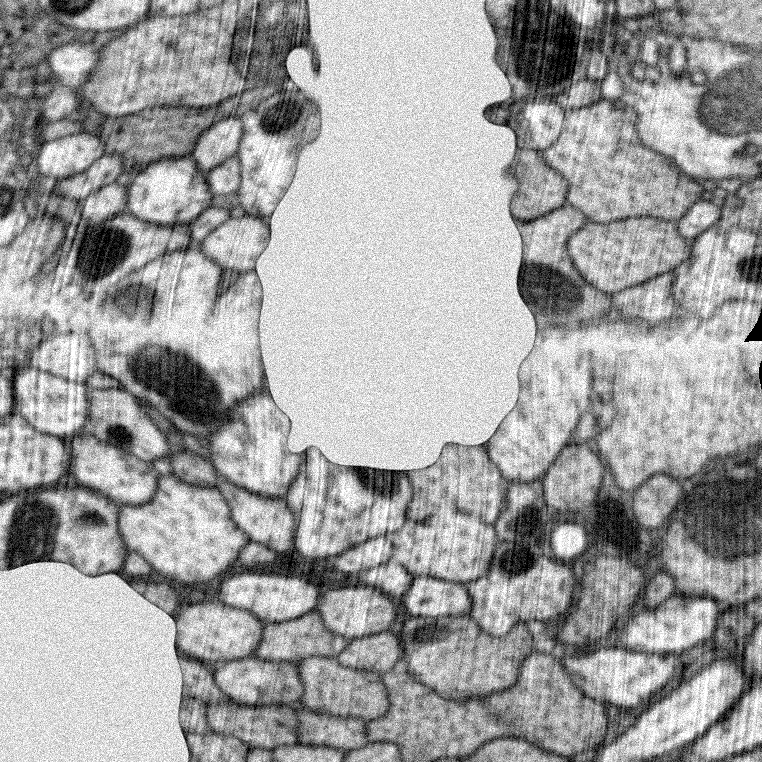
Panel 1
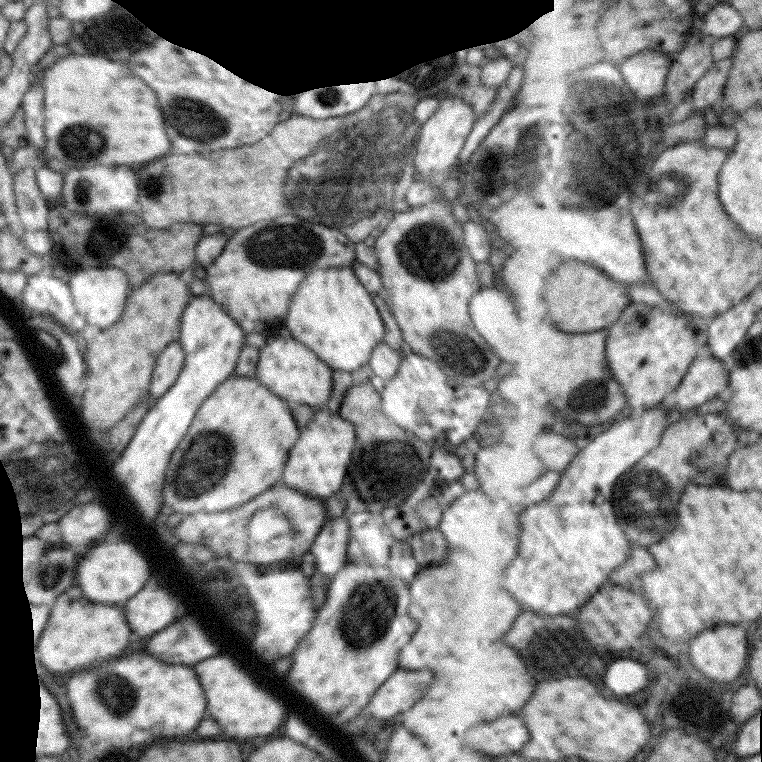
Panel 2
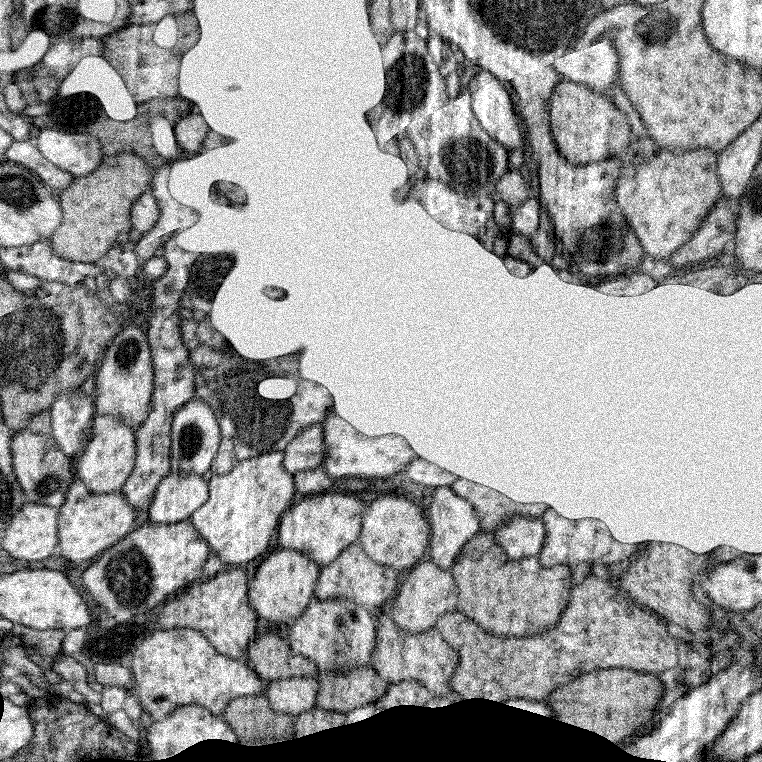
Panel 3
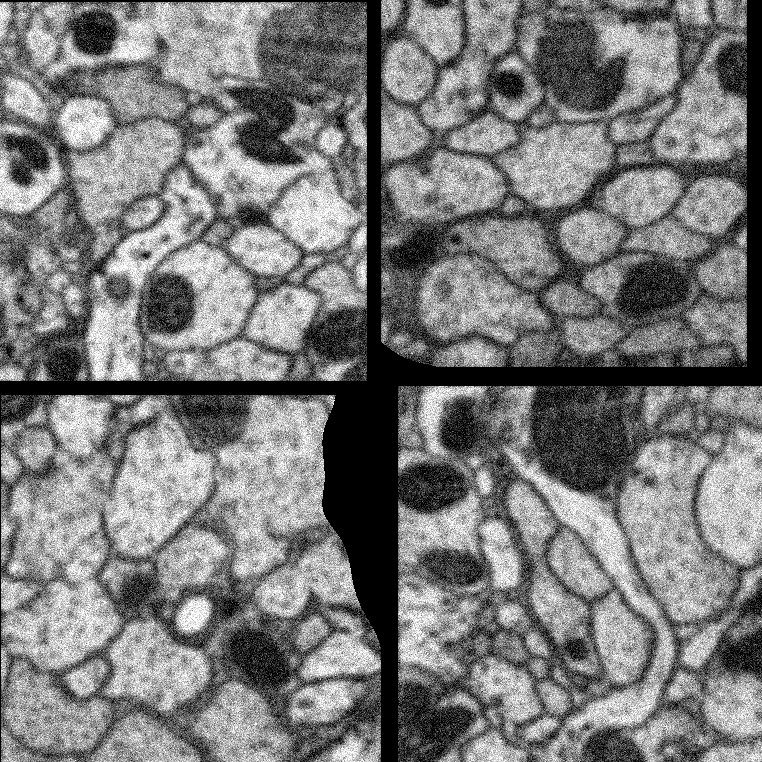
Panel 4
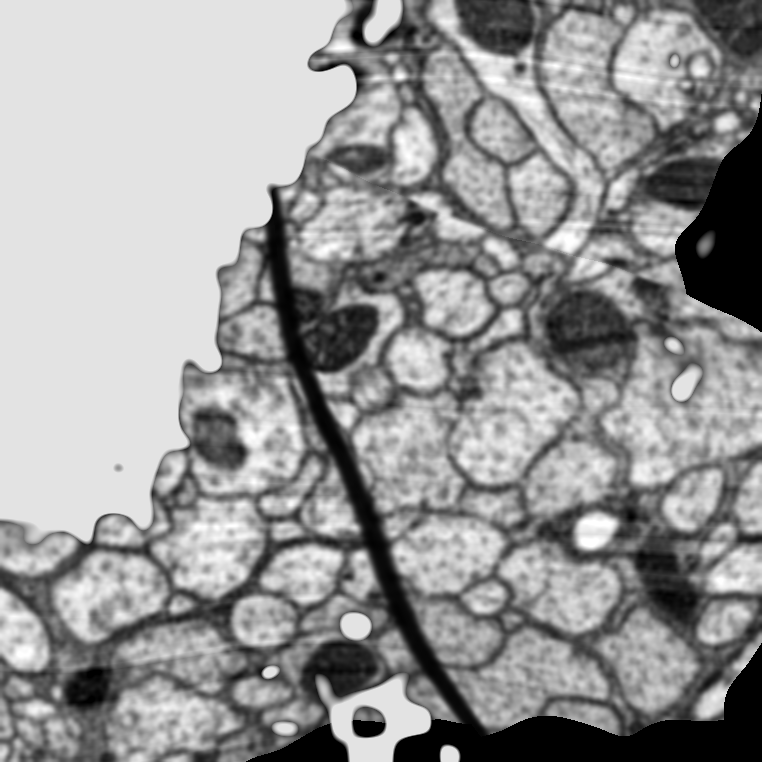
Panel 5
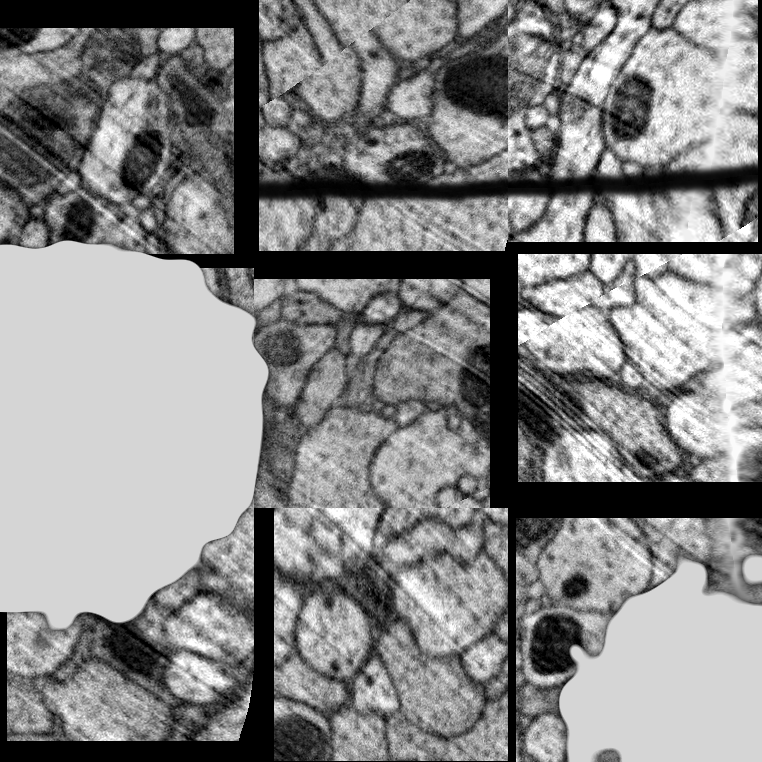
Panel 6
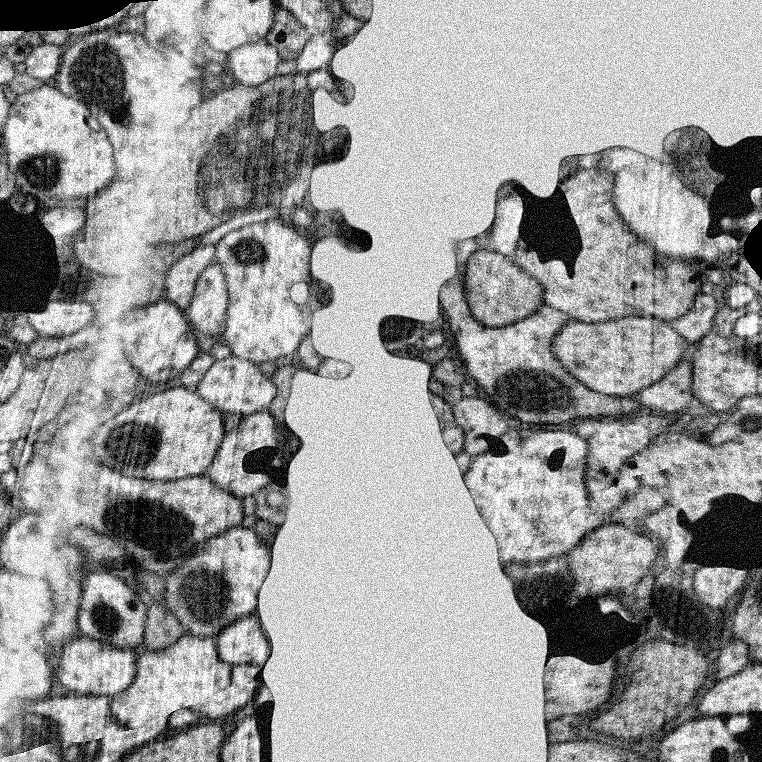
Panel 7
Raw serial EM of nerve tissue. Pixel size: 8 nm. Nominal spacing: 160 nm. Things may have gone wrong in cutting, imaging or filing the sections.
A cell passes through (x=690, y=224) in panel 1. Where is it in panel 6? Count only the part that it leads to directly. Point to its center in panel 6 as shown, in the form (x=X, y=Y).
(x=412, y=100)

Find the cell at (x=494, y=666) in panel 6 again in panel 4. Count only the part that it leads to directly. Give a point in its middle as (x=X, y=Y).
(x=85, y=681)

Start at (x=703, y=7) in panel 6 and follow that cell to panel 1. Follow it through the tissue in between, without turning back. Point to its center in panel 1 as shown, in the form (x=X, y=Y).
(x=239, y=241)

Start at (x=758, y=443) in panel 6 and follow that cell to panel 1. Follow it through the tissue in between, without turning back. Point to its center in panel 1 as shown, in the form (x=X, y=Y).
(x=250, y=681)

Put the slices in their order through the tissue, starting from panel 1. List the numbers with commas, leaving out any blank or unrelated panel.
1, 7, 3, 2, 4, 5, 6

